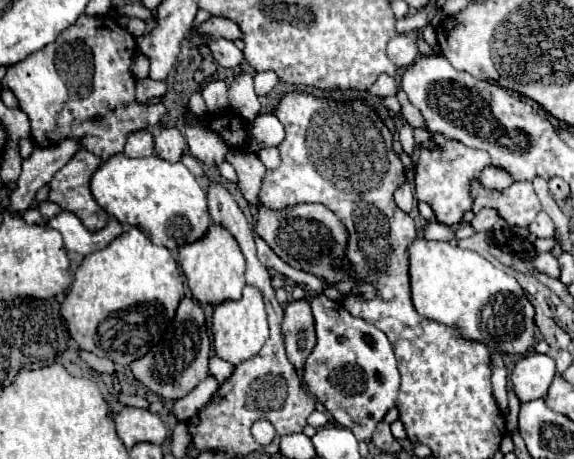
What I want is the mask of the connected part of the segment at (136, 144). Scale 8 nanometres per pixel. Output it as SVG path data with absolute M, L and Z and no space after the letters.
M140 130L140 132L132 132L128 136L124 156L142 158L142 156L152 156L152 154L154 154L154 138L150 132Z

